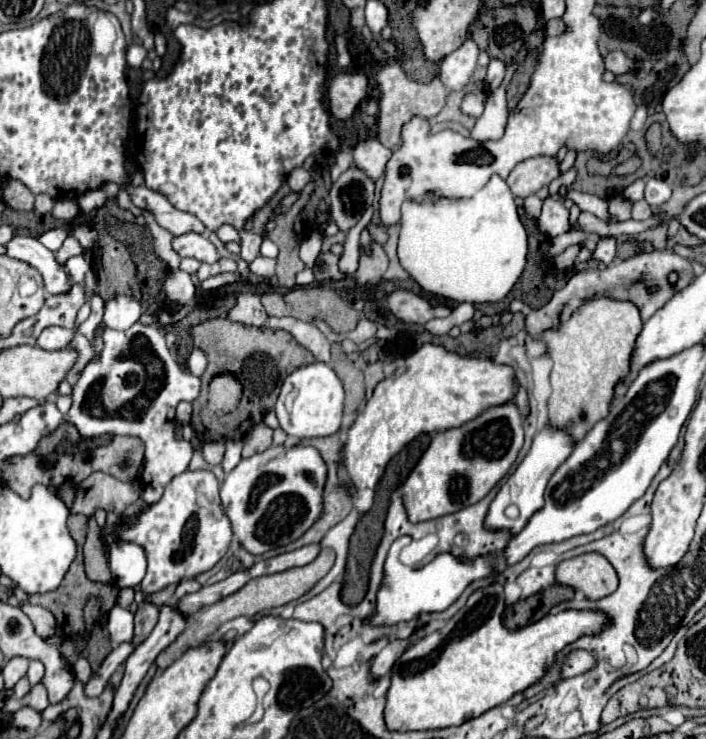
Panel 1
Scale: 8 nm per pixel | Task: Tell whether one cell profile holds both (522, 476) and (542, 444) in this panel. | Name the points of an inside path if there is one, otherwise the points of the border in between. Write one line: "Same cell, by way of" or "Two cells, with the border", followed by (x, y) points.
Same cell, by way of (537, 460)

